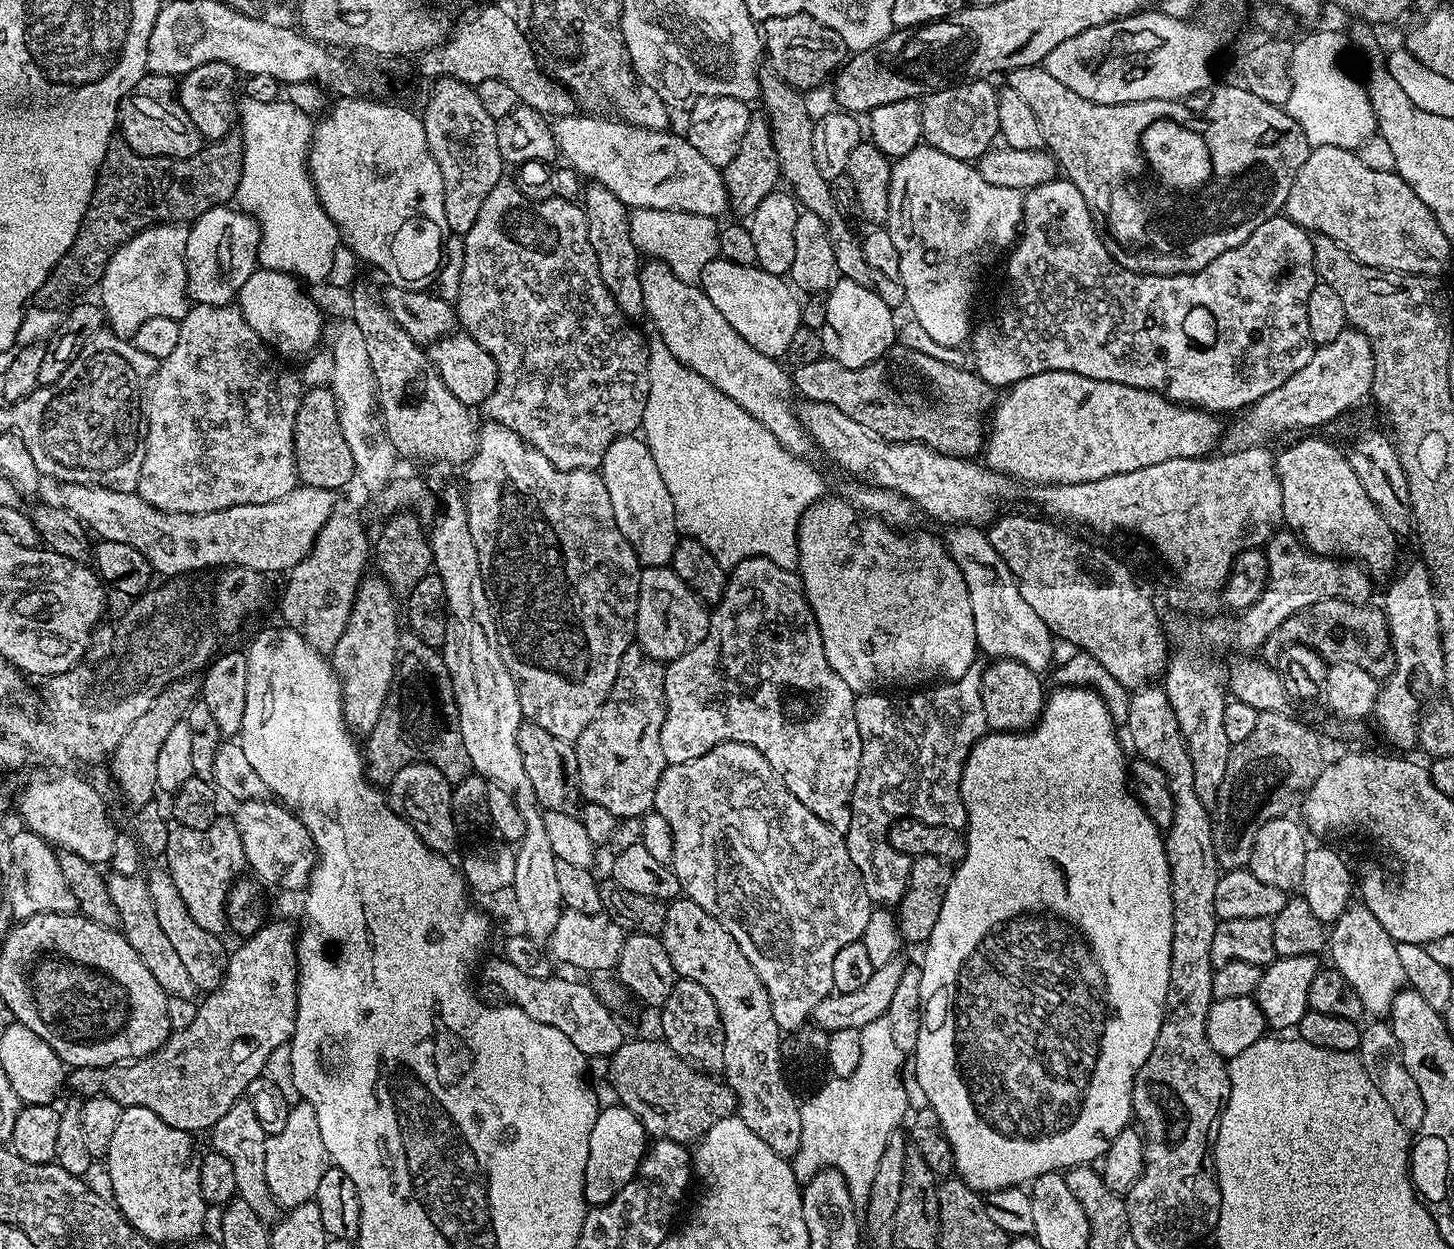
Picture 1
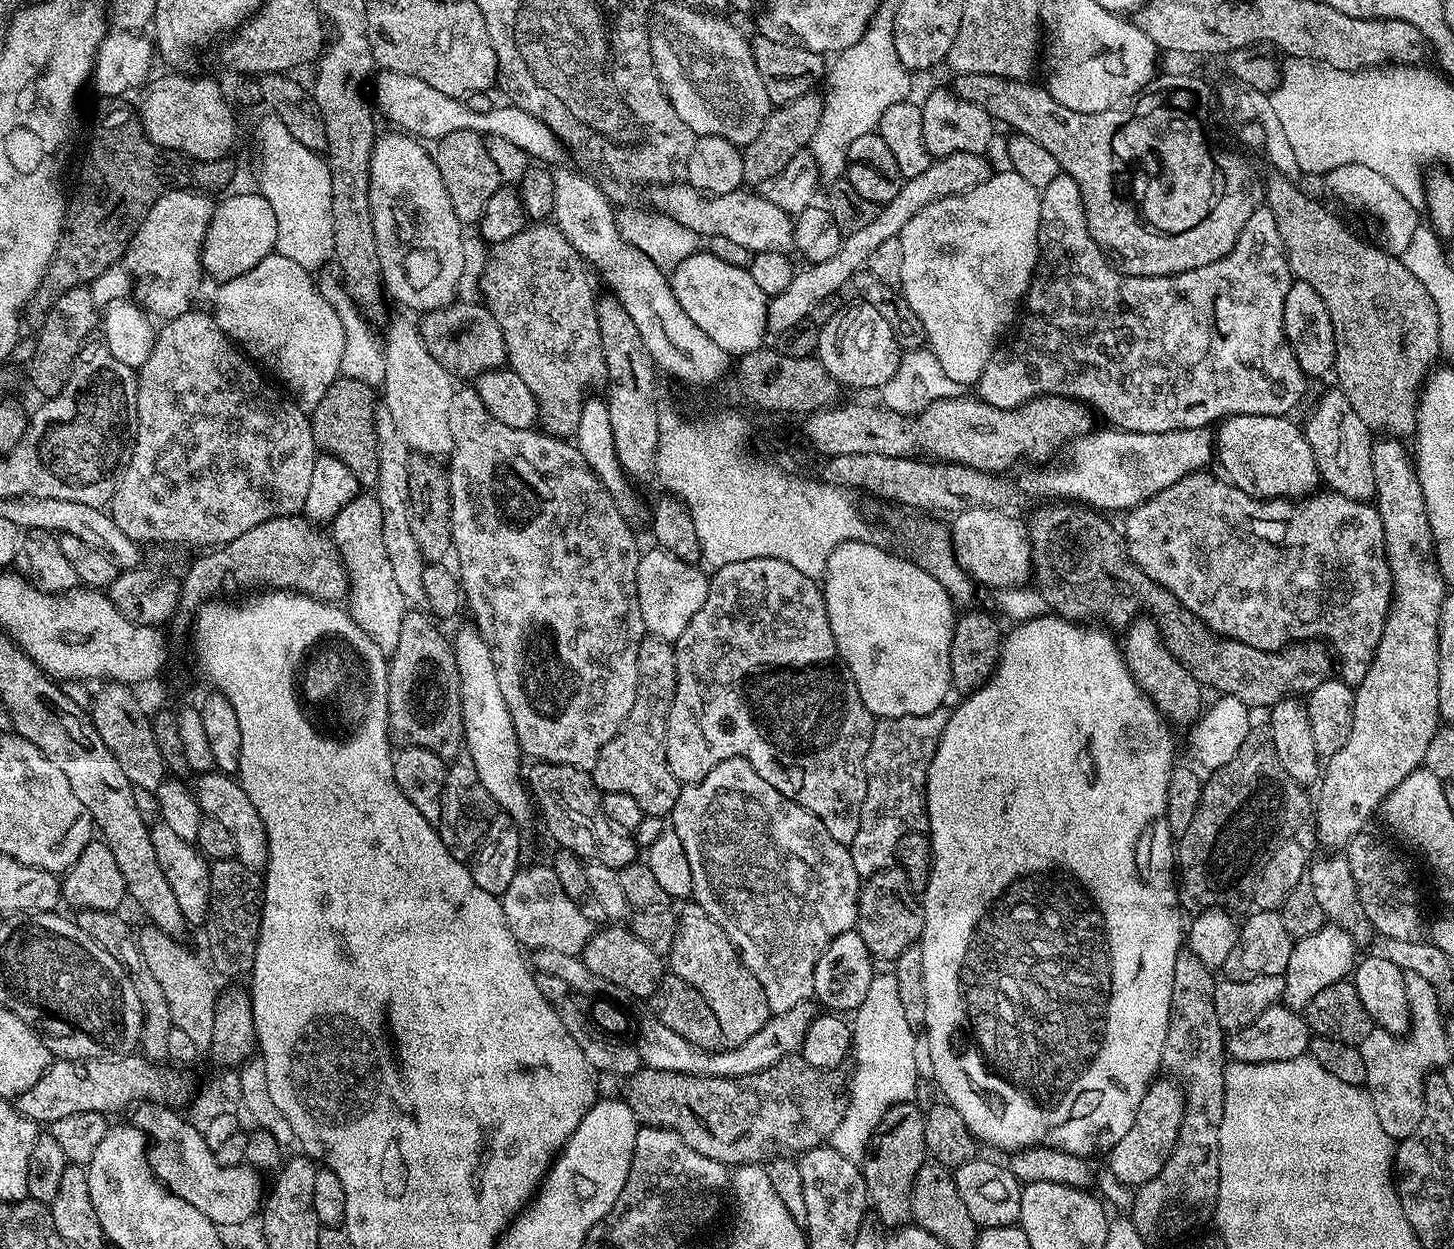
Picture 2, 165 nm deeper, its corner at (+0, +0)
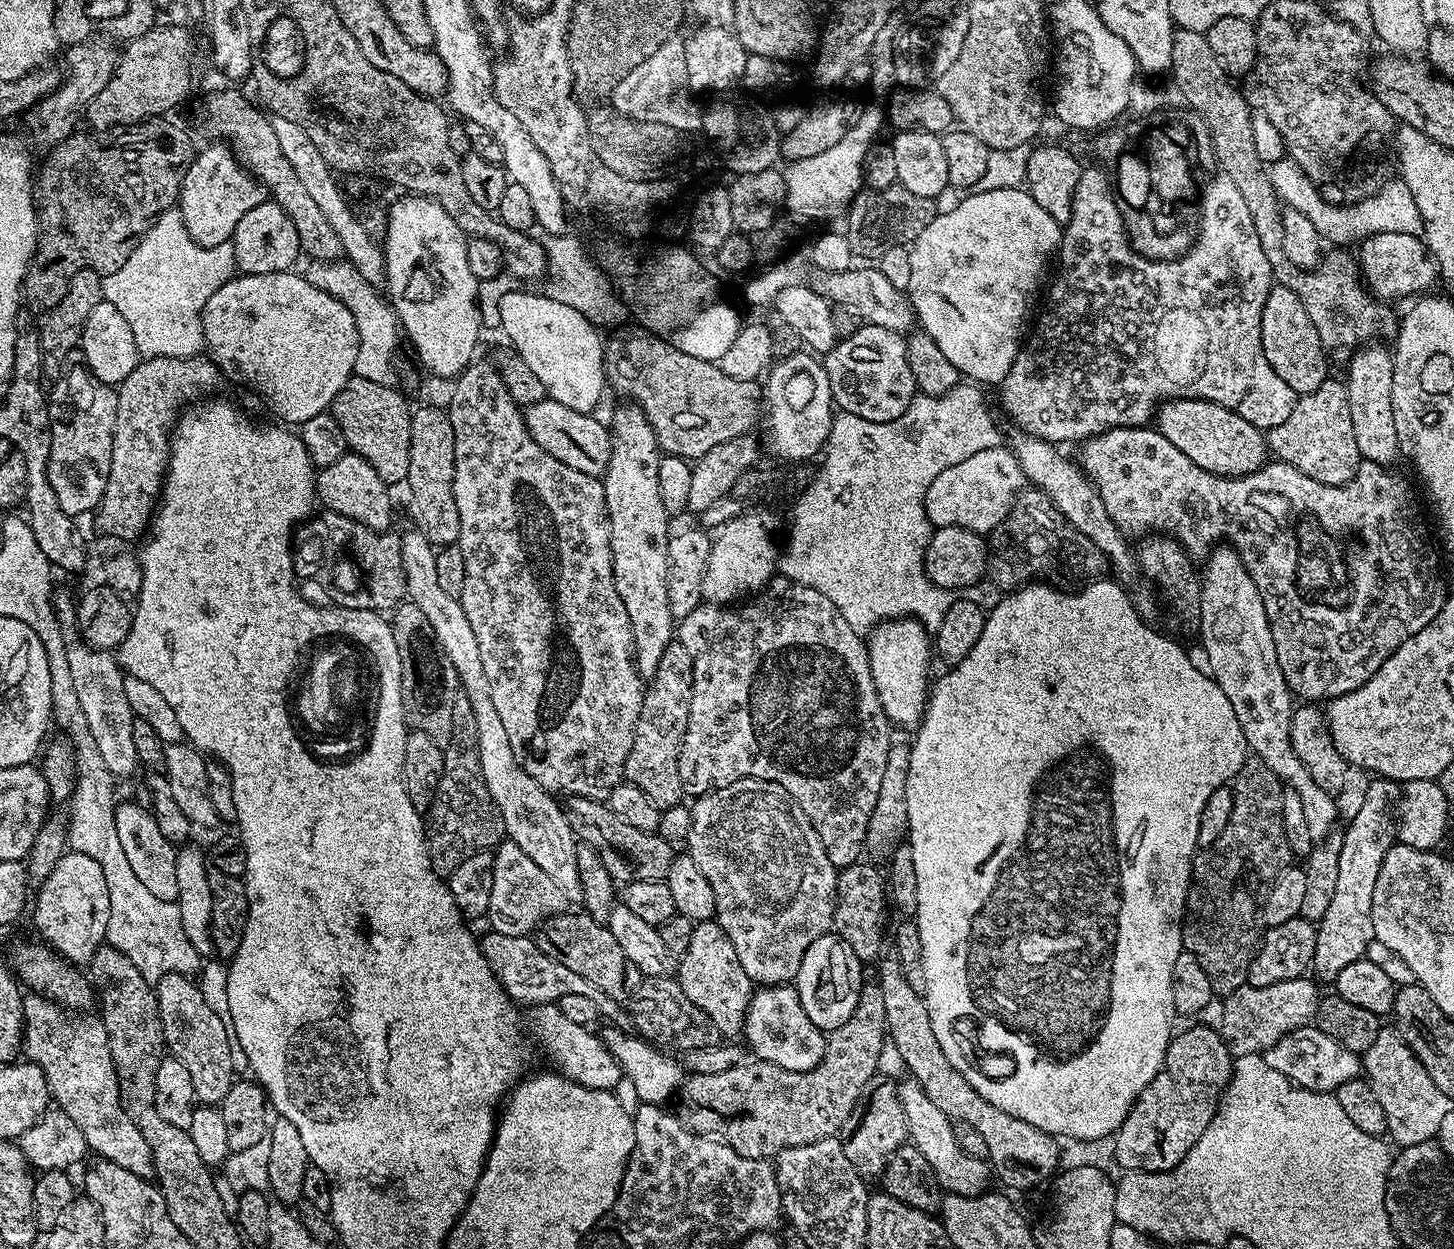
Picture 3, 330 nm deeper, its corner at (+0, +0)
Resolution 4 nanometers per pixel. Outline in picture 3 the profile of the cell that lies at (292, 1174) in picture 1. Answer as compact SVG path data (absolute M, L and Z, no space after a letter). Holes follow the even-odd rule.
M43 994L25 995L23 1055L42 1070L55 1107L66 1113L74 1122L74 1126L78 1126L78 1130L82 1130L82 1138L86 1138L89 1149L93 1153L97 1152L95 1155L99 1159L114 1162L122 1166L122 1170L130 1170L130 1174L151 1177L152 1151L150 1146L146 1146L142 1132L138 1130L138 1126L134 1126L120 1101L118 1074L103 1023L97 1017L95 1020L92 1016L71 1016L68 1012L71 1011L65 1010L55 999Z

